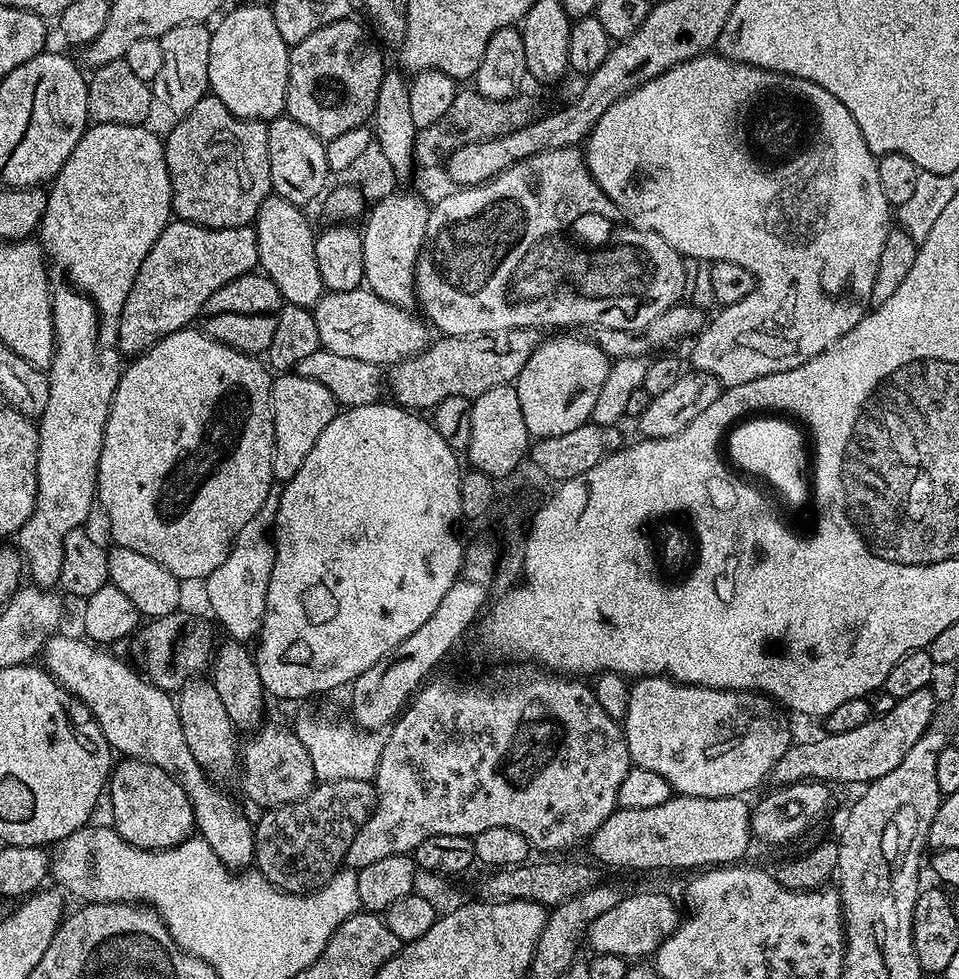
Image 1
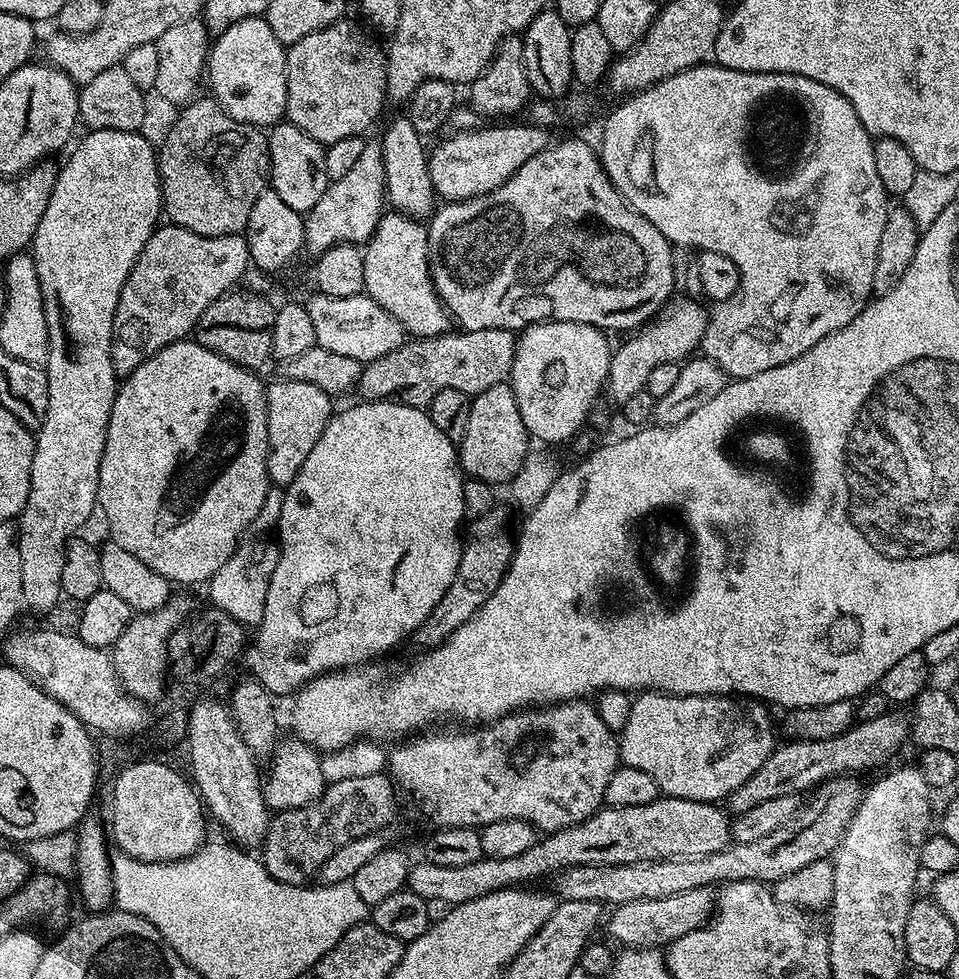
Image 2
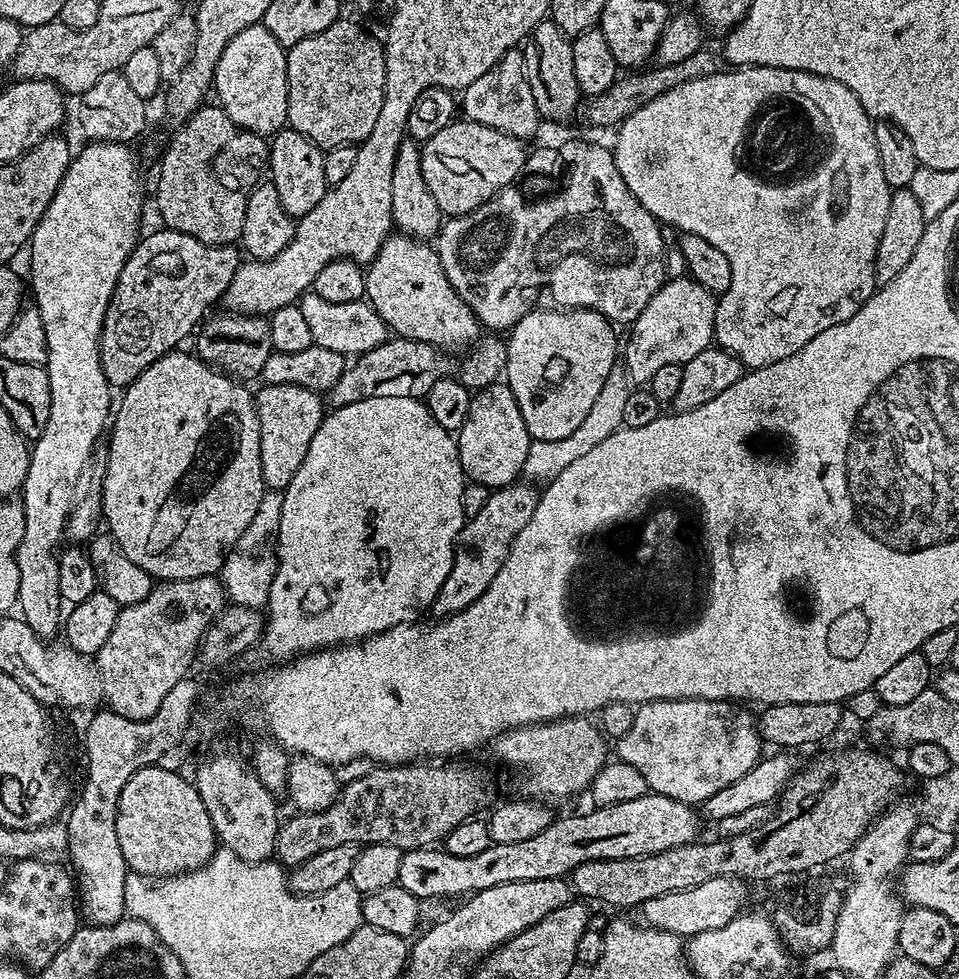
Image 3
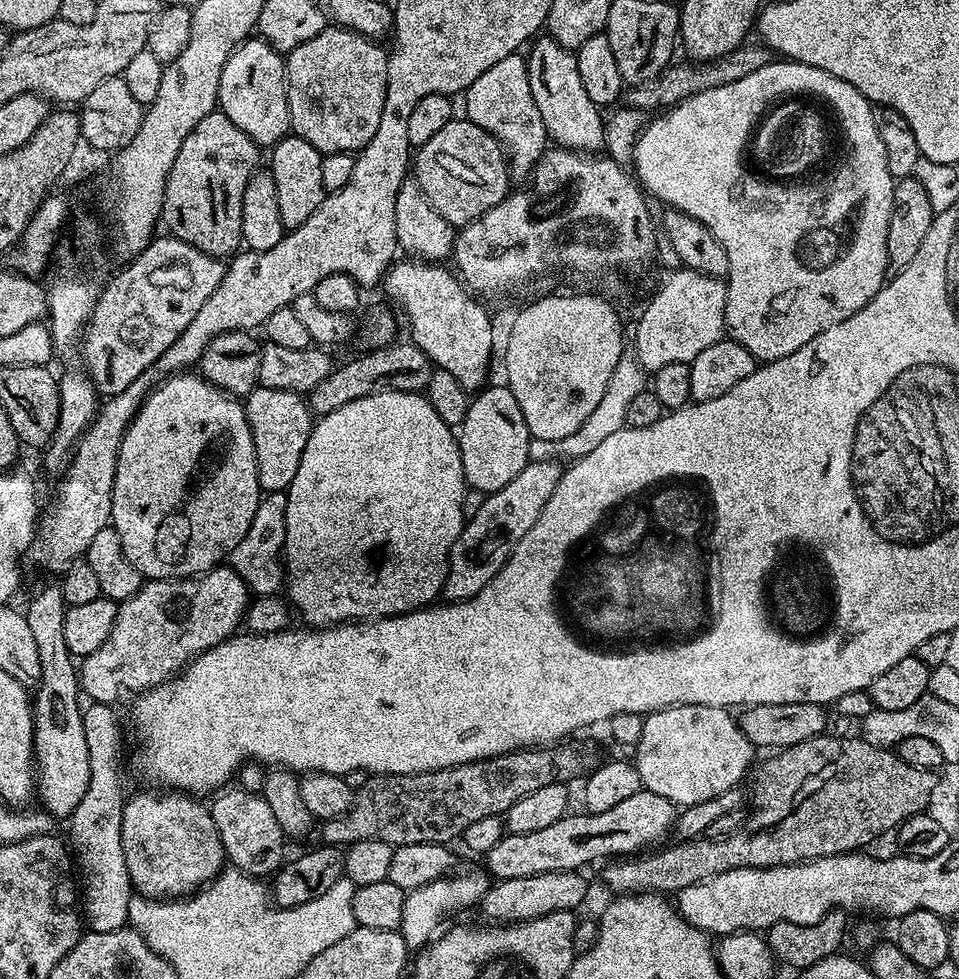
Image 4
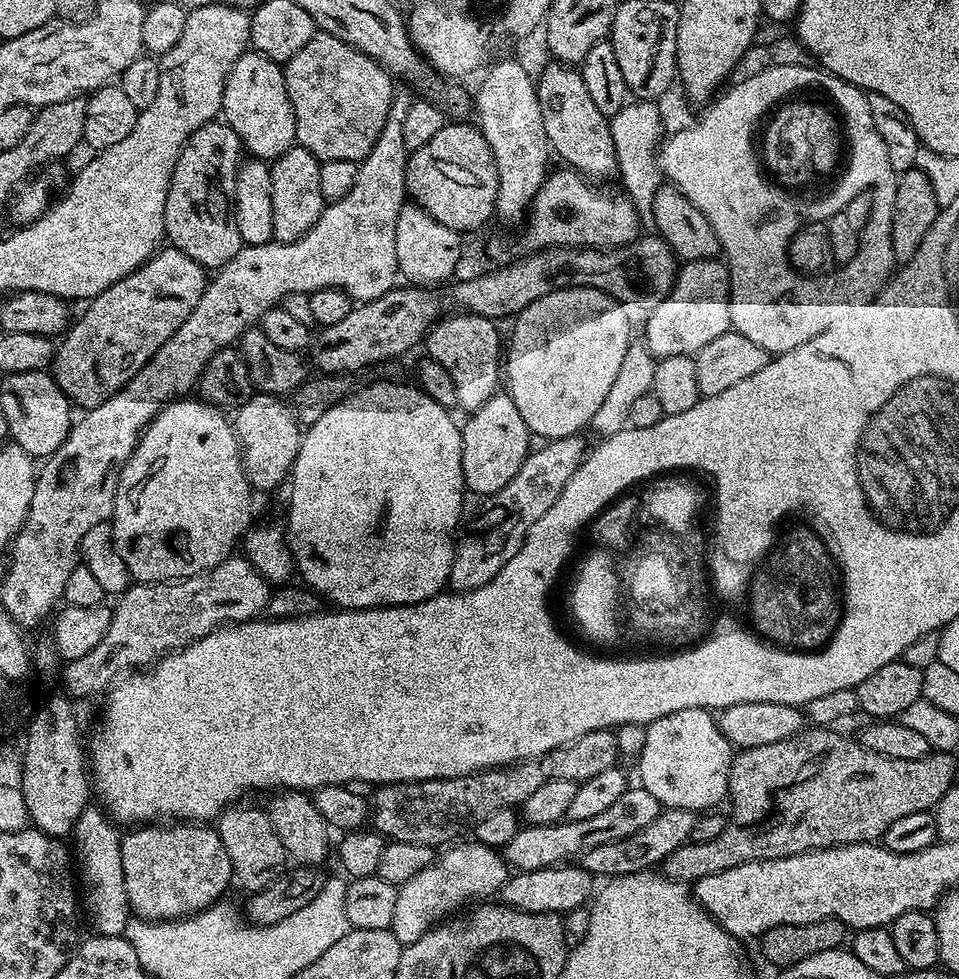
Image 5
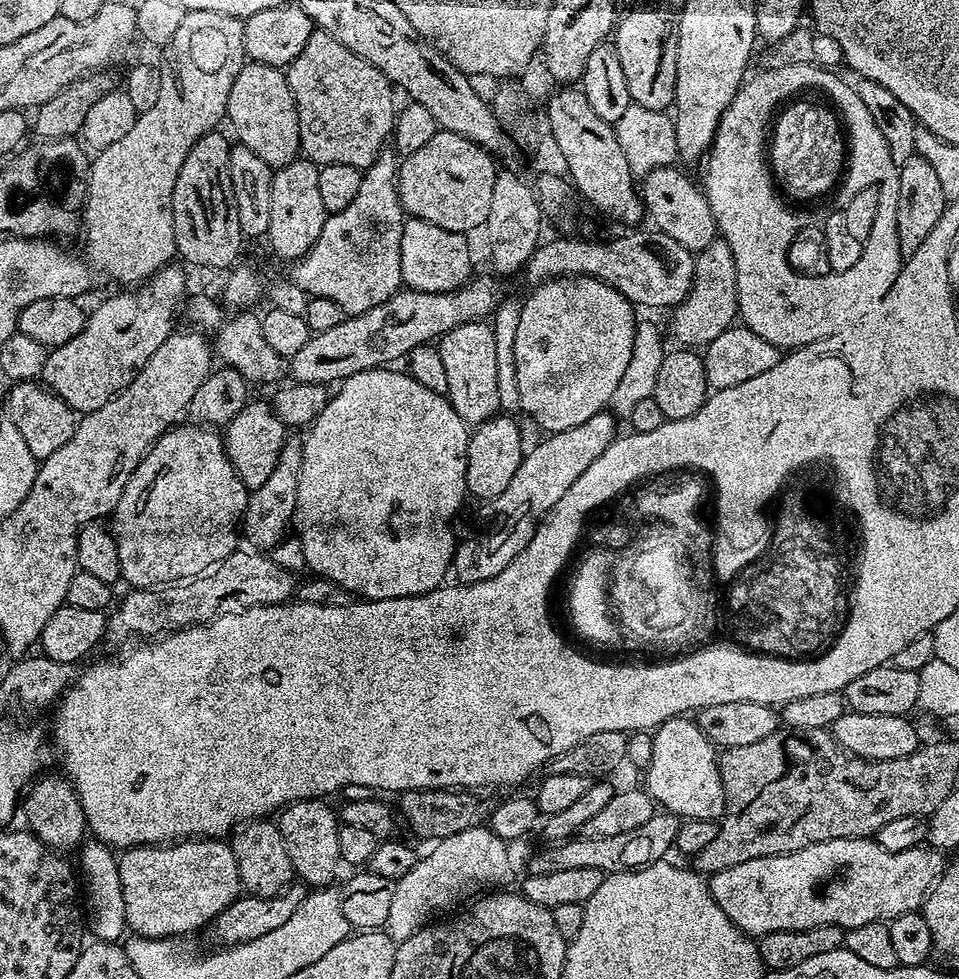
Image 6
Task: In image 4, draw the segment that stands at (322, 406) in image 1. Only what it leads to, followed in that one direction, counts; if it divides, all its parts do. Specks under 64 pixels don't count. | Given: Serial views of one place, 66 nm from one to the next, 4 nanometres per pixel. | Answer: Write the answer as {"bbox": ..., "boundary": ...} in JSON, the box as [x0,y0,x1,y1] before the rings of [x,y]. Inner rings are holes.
{"bbox":[243,386,312,494],"boundary":[[[259,386],[246,397],[243,406],[246,418],[250,422],[250,434],[254,438],[254,454],[261,489],[268,494],[287,493],[290,482],[294,482],[294,474],[298,474],[302,450],[306,450],[306,442],[312,433],[312,409],[299,392]]]}

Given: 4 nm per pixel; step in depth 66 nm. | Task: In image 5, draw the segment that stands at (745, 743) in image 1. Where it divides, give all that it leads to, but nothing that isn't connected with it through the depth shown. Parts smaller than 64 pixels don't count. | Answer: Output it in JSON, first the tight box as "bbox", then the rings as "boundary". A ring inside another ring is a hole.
{"bbox":[638,708,734,814],"boundary":[[[707,708],[674,710],[646,727],[646,746],[638,758],[639,783],[664,808],[685,808],[700,814],[725,803],[734,749]]]}

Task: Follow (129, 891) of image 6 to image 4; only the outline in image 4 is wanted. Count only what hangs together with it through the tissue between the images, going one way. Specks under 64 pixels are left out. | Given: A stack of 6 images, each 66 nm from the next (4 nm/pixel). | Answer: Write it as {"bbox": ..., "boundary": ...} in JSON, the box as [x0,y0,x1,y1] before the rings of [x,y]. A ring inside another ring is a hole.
{"bbox":[122,790,226,900],"boundary":[[[175,790],[136,792],[127,797],[122,814],[122,855],[126,860],[129,880],[139,895],[150,900],[183,898],[199,892],[205,884],[212,883],[226,867],[226,857],[218,826],[214,826],[209,805],[199,804],[197,797]]]}

